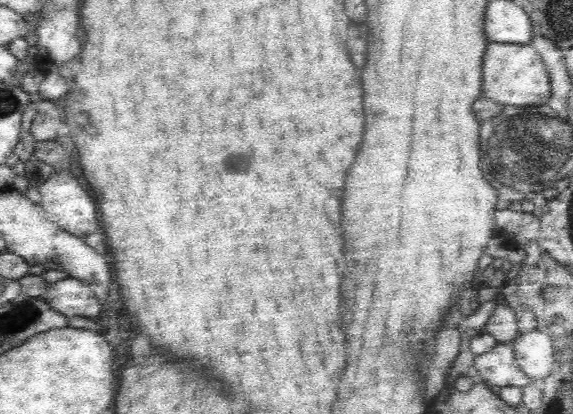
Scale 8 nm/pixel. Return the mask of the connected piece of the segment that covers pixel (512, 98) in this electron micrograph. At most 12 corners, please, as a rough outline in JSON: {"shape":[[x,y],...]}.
{"shape":[[489,42],[482,97],[502,107],[550,100],[532,43]]}

